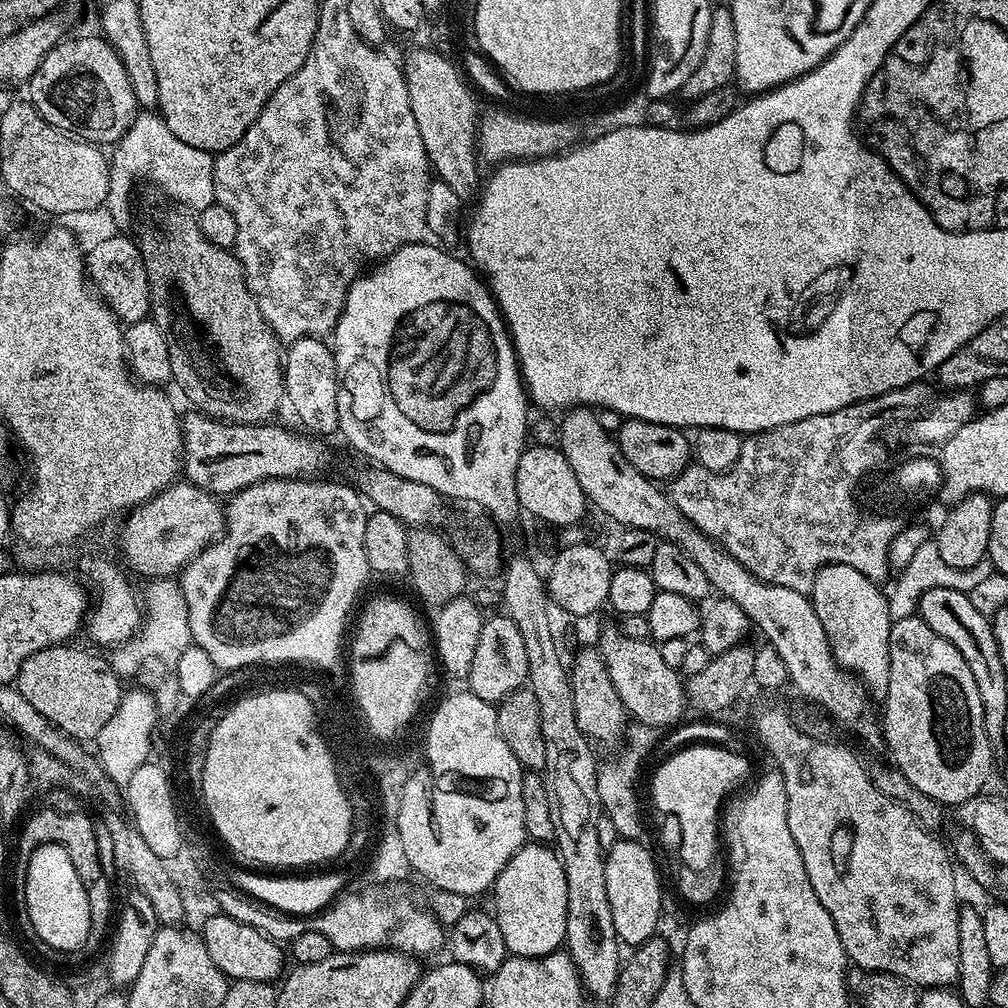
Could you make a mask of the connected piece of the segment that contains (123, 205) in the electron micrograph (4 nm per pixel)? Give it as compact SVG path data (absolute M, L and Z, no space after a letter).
M144 110L136 115L124 137L116 141L110 152L108 169L110 190L106 208L112 211L116 220L123 218L124 211L128 208L128 199L132 196L132 187L139 180L149 180L154 187L161 188L169 196L169 201L187 206L196 214L216 203L213 153L186 146L186 142L182 142L182 138L176 137L170 126L166 126L163 116L152 110Z

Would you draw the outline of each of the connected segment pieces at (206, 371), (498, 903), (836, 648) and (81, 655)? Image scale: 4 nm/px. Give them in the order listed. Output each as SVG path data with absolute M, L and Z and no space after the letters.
M144 204L141 206L140 213L136 216L134 239L142 254L142 266L146 270L146 282L150 282L151 319L155 320L158 326L162 326L162 334L166 334L166 342L170 350L172 380L174 384L180 387L181 394L192 403L191 407L203 416L223 420L225 424L263 424L271 421L272 415L279 410L280 404L282 408L286 400L281 341L277 340L272 333L272 327L266 322L266 318L262 318L262 310L258 310L258 302L252 297L252 291L246 286L244 271L235 251L214 246L214 242L210 242L210 238L206 238L206 234L202 234L196 216L191 211L180 206L164 204Z
M526 842L506 862L490 889L491 907L513 956L545 956L561 951L566 941L566 870L555 847L544 842Z
M827 564L825 568L816 571L812 583L810 599L818 618L822 622L822 630L826 630L828 645L832 656L848 672L867 689L873 701L882 702L890 686L890 630L892 620L888 613L889 597L880 593L881 585L877 581L866 578L862 570L854 570L854 566L845 564Z
M67 643L43 648L22 662L15 678L16 689L54 727L60 728L74 740L95 741L102 726L110 722L114 710L122 702L121 677L116 675L111 663L84 648L68 648Z

